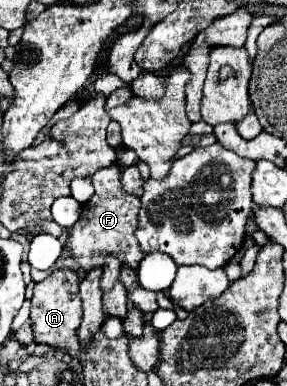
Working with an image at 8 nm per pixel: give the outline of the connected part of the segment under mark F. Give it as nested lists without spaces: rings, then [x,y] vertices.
[[[115,165],[103,167],[95,172],[91,177],[95,189],[91,197],[91,207],[83,207],[79,221],[71,227],[67,235],[65,249],[71,251],[71,257],[83,267],[85,273],[89,273],[93,267],[101,267],[103,259],[107,257],[105,253],[113,253],[113,257],[119,257],[121,251],[121,261],[133,269],[137,269],[141,259],[145,257],[141,255],[141,249],[137,247],[137,239],[133,235],[137,225],[137,213],[139,213],[139,197],[125,195],[121,191],[119,177],[121,171]]]

